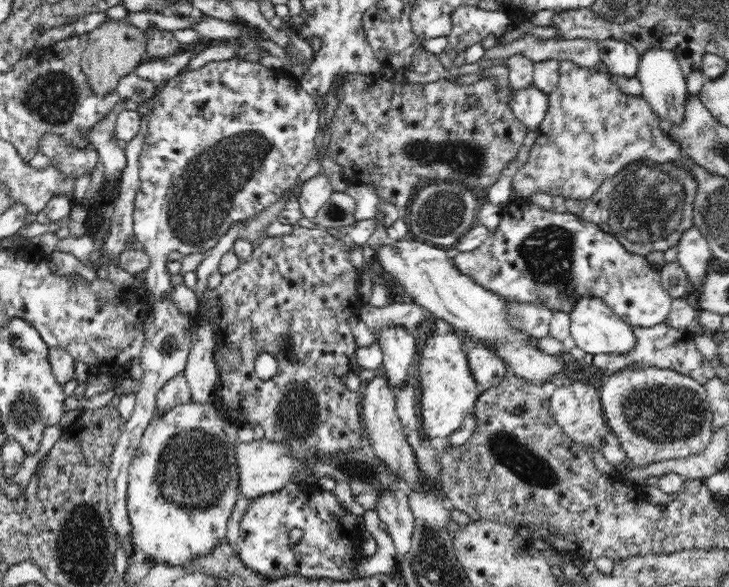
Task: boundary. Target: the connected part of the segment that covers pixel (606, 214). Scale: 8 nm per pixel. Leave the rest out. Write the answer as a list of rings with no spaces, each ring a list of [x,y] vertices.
[[[648,159],[632,162],[604,184],[588,200],[564,199],[563,210],[586,222],[597,224],[602,232],[611,234],[630,254],[648,256],[652,252],[666,252],[678,246],[680,238],[692,228],[694,222],[694,200],[698,190],[698,179],[682,161],[656,163]]]

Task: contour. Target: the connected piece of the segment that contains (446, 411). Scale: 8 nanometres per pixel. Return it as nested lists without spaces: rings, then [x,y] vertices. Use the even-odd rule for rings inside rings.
[[[441,327],[441,329],[436,329],[433,334],[430,334],[423,344],[424,350],[422,350],[422,355],[418,361],[420,364],[418,366],[418,376],[422,389],[422,392],[420,392],[420,408],[422,409],[422,420],[424,420],[423,434],[427,439],[435,438],[435,436],[446,439],[446,436],[458,430],[462,426],[464,418],[471,414],[474,401],[482,391],[469,368],[467,353],[462,350],[464,343],[465,340],[460,335]]]

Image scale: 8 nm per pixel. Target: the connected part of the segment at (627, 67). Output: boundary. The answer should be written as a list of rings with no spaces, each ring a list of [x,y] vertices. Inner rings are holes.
[[[610,37],[599,41],[601,61],[615,75],[636,75],[639,67],[640,52],[630,41]]]

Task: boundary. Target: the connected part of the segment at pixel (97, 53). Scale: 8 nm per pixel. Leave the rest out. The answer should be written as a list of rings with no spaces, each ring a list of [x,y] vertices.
[[[105,19],[88,33],[89,43],[84,47],[81,67],[94,93],[103,95],[117,87],[119,78],[132,73],[135,66],[146,55],[145,31],[124,20]]]

